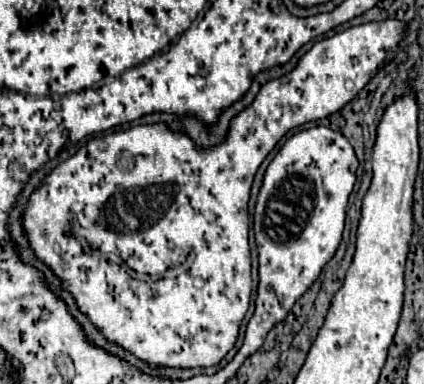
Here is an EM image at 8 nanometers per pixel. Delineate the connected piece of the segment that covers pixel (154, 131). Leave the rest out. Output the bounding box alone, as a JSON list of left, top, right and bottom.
[22,20,406,368]

